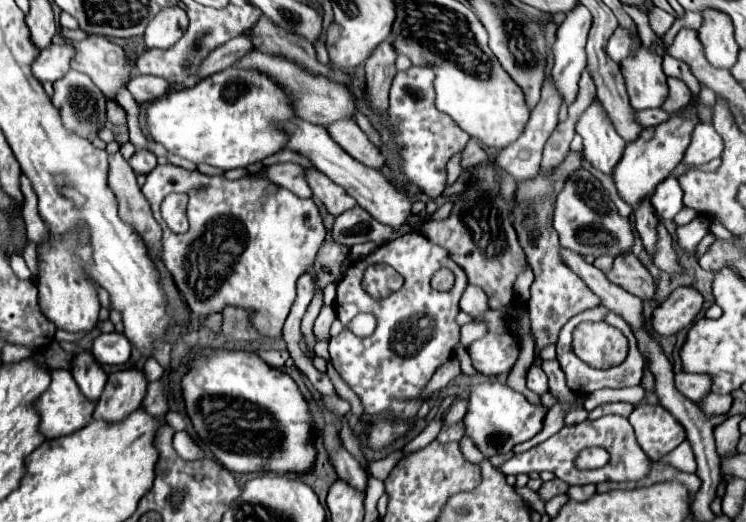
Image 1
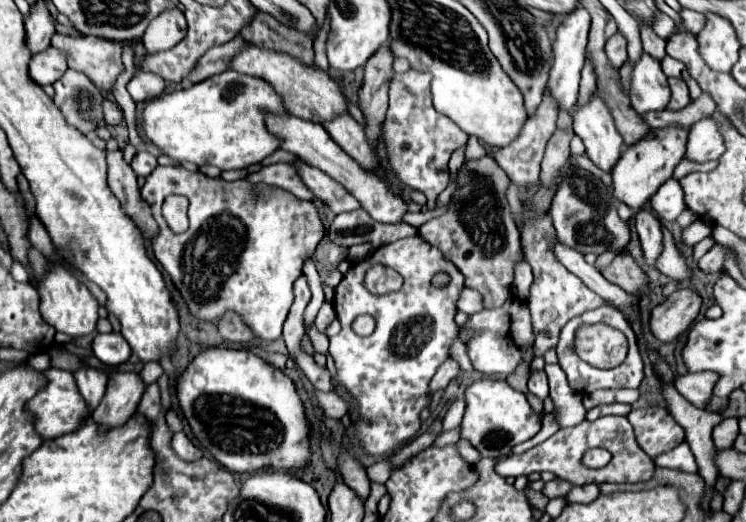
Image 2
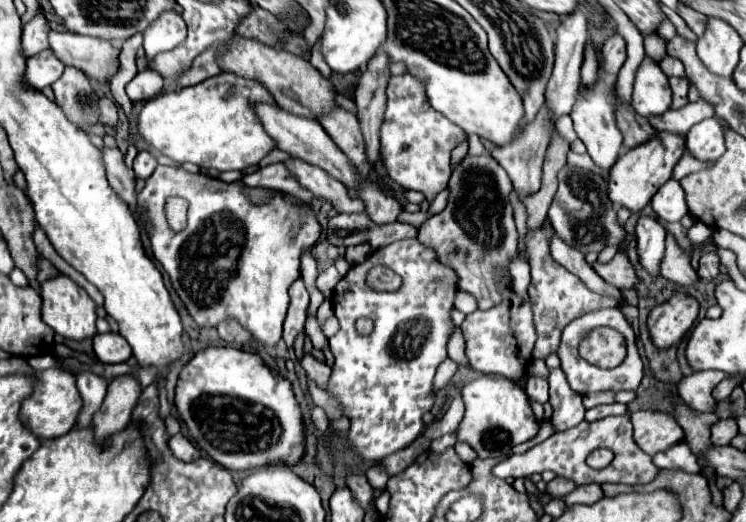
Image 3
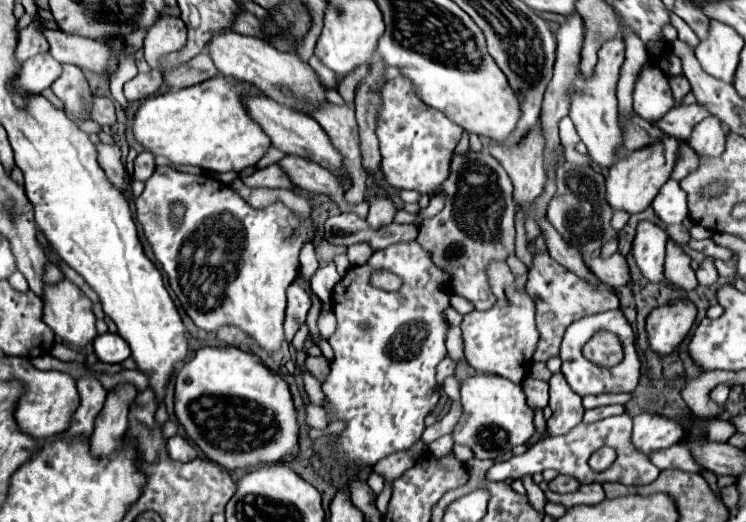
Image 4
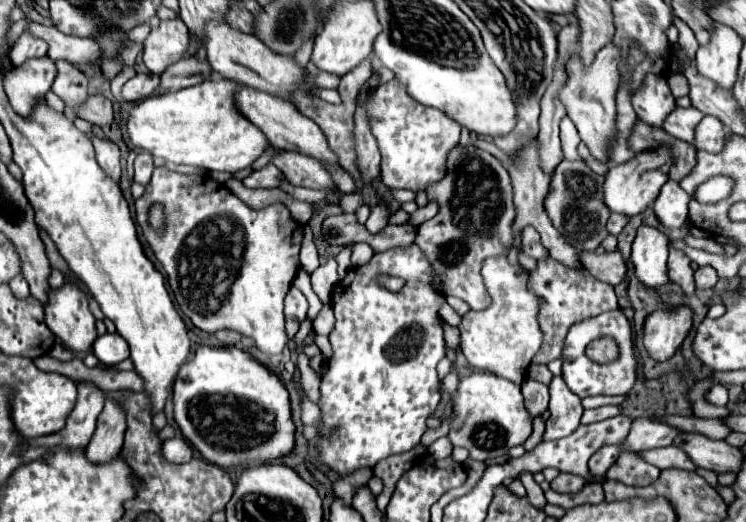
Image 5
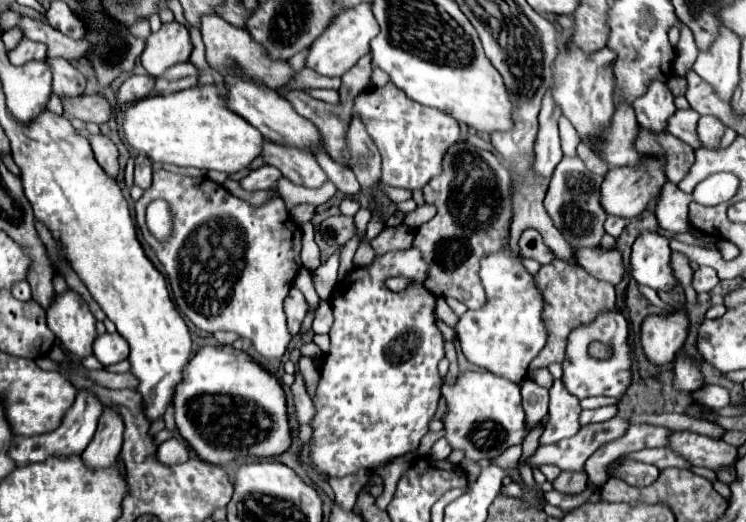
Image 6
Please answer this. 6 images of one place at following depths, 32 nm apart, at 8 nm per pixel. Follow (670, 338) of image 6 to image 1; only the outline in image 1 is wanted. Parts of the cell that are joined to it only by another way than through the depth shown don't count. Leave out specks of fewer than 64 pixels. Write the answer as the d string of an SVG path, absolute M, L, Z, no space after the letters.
M692 286L676 288L664 304L654 310L652 326L658 336L670 336L688 326L702 308L702 294Z

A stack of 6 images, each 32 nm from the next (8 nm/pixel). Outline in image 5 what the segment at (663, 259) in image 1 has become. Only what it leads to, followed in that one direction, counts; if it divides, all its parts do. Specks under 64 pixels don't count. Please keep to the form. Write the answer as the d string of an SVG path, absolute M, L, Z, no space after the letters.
M668 246L668 278L676 282L686 294L694 294L694 270L690 268L690 258L682 250Z

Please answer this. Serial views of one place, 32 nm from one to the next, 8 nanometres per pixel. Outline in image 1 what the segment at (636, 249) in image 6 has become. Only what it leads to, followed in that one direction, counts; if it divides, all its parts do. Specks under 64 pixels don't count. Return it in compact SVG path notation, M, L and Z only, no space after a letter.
M644 200L644 204L638 204L634 208L634 224L636 230L644 242L644 248L654 254L654 246L656 246L656 224L658 218L654 214L654 208L650 204L650 200Z

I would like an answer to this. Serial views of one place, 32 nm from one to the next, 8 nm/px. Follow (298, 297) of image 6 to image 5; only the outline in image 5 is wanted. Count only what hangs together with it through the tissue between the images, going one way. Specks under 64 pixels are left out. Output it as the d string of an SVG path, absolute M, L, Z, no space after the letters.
M292 286L288 290L286 310L284 312L286 312L286 332L288 332L288 338L292 340L294 334L298 332L300 324L304 322L306 312L308 312L308 300L306 300L306 296L296 286Z

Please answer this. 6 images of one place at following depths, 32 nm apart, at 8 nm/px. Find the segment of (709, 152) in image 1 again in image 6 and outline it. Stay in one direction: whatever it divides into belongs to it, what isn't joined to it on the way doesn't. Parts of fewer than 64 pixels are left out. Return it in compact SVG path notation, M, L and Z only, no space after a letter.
M702 116L696 132L700 136L702 148L718 150L720 148L720 138L724 134L724 124L720 124L720 120L716 116Z

